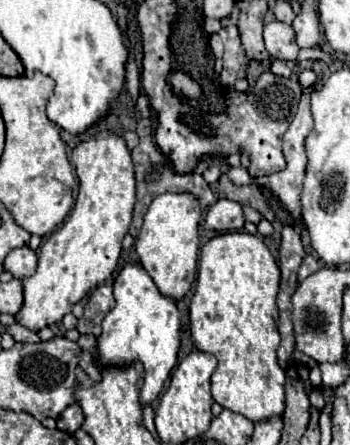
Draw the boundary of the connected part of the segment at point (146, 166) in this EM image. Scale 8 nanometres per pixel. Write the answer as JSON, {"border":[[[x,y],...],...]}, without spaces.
{"border":[[[140,118],[136,132],[140,136],[140,144],[132,150],[132,162],[134,162],[134,172],[136,172],[136,208],[134,208],[134,218],[132,218],[132,224],[130,224],[130,234],[132,236],[138,236],[142,220],[144,220],[144,214],[146,214],[146,208],[150,206],[154,196],[158,196],[158,194],[164,194],[164,192],[192,192],[192,194],[198,196],[202,208],[208,208],[210,204],[216,202],[216,196],[210,190],[208,182],[202,178],[202,174],[196,174],[196,172],[178,174],[172,168],[170,160],[160,152],[160,148],[154,142],[152,120],[150,118]]]}

